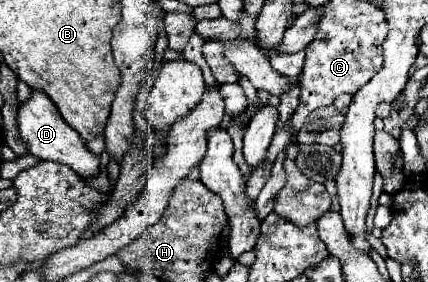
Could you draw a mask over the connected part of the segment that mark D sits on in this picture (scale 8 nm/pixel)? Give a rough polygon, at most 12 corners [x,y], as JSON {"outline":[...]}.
{"outline":[[41,90],[19,104],[17,130],[39,160],[99,172],[99,158]]}

